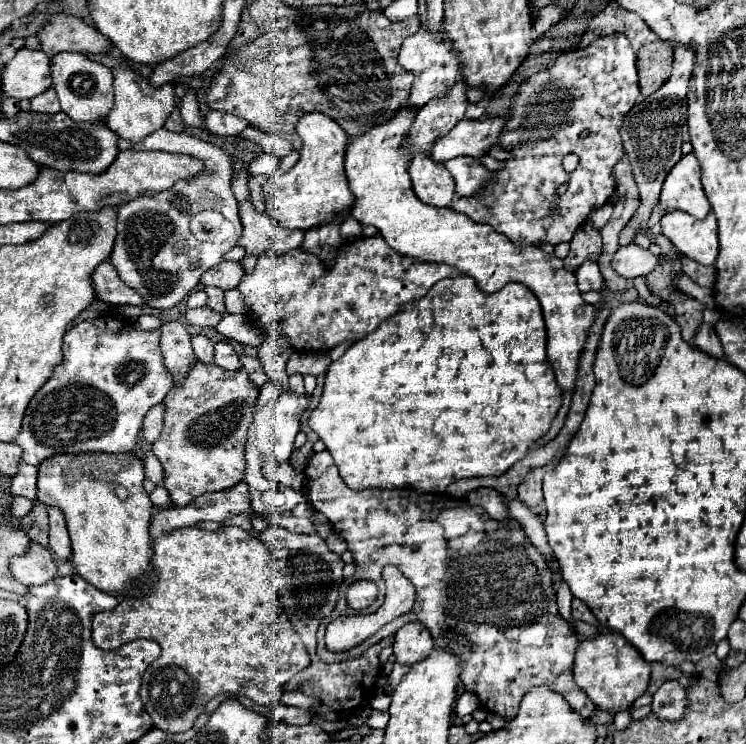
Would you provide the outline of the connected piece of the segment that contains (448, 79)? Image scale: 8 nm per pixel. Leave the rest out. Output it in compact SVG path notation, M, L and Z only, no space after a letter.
M420 28L420 32L416 32L414 36L410 36L410 38L404 40L402 50L398 54L400 66L414 74L412 92L410 92L410 98L408 98L408 104L406 106L410 106L416 112L422 106L426 106L430 100L434 100L438 96L446 96L448 90L460 80L458 54L454 52L452 44L444 42L440 36L442 34L428 34L424 28Z

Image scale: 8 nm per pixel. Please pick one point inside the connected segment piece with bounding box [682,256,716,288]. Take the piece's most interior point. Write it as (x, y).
(703, 275)

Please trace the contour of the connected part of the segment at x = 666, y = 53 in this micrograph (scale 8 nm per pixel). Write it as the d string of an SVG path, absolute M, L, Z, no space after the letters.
M656 40L640 48L636 66L642 96L654 94L670 78L672 62L674 62L674 46L670 42Z

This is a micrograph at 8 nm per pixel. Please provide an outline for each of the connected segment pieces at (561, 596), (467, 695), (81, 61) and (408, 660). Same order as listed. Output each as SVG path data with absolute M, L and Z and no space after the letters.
M560 576L560 586L558 586L558 608L560 608L560 616L574 628L574 618L572 618L572 592L568 588L568 584L564 582L564 578Z
M464 692L464 694L456 700L454 714L462 718L462 716L466 716L466 714L472 714L476 708L478 708L478 698L476 698L472 692Z
M62 52L58 56L52 56L52 60L54 60L52 80L54 80L54 88L58 92L58 98L60 98L62 112L66 112L74 122L104 120L114 104L112 70L82 54L70 54L70 52L64 54Z
M410 622L404 624L396 632L396 642L394 642L394 658L398 664L414 666L416 662L424 660L430 650L434 648L432 636L426 630L424 624L420 622Z

